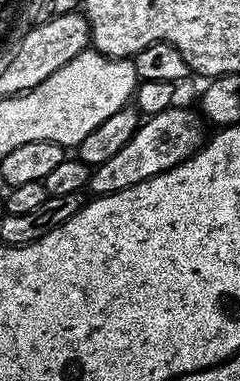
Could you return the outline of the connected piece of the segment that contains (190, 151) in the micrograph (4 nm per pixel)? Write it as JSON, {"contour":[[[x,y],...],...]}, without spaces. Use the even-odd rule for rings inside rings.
{"contour":[[[174,107],[167,111],[159,111],[148,119],[142,120],[141,125],[131,135],[131,140],[107,163],[92,166],[89,174],[88,192],[93,197],[106,197],[108,193],[123,191],[127,187],[135,187],[155,175],[168,169],[174,169],[200,151],[206,144],[207,133],[201,130],[203,117],[200,112],[192,113],[189,109]]]}

